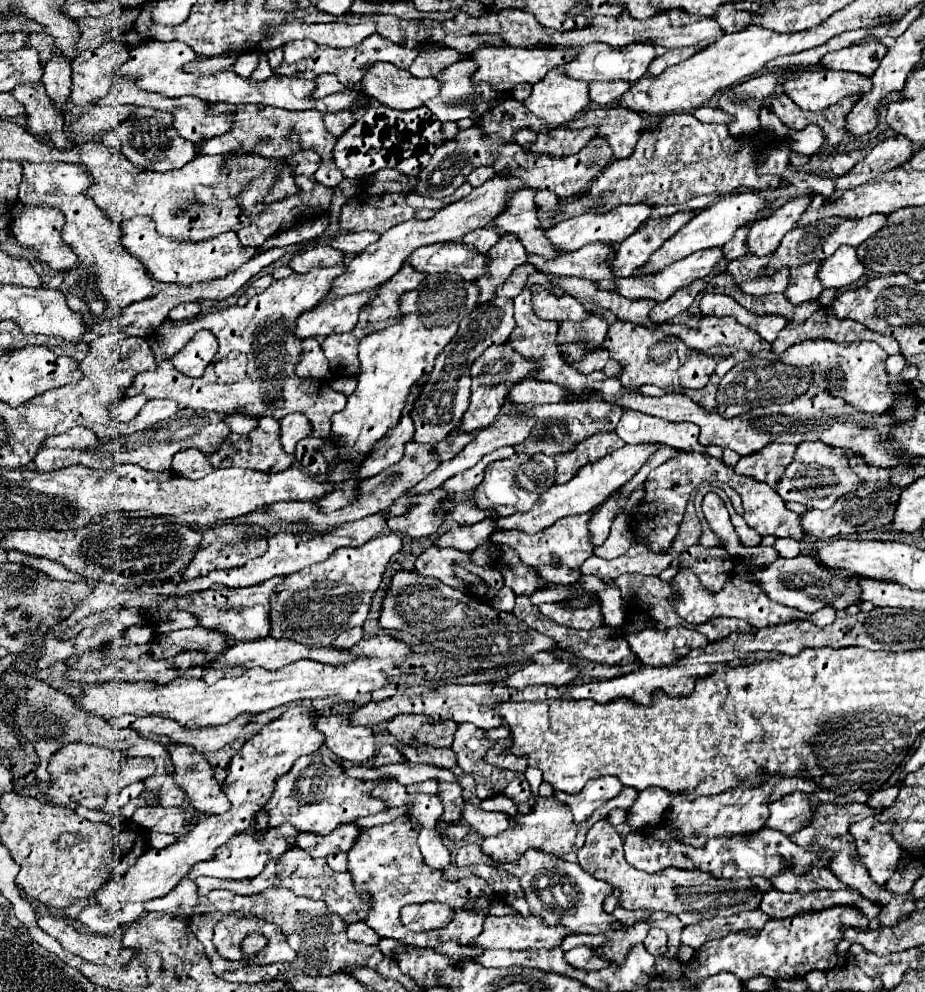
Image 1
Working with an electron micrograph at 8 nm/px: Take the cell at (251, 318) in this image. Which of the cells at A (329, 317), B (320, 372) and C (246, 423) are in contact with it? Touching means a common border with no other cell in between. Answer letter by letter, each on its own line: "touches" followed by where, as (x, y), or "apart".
A: touches (303, 313)
B: touches (299, 362)
C: touches (244, 414)

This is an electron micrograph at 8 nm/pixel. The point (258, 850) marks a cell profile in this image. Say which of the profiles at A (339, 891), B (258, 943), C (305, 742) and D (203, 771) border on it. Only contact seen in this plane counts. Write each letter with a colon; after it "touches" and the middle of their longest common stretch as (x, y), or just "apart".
A: touches (248, 877)
B: apart
C: touches (214, 852)
D: apart

